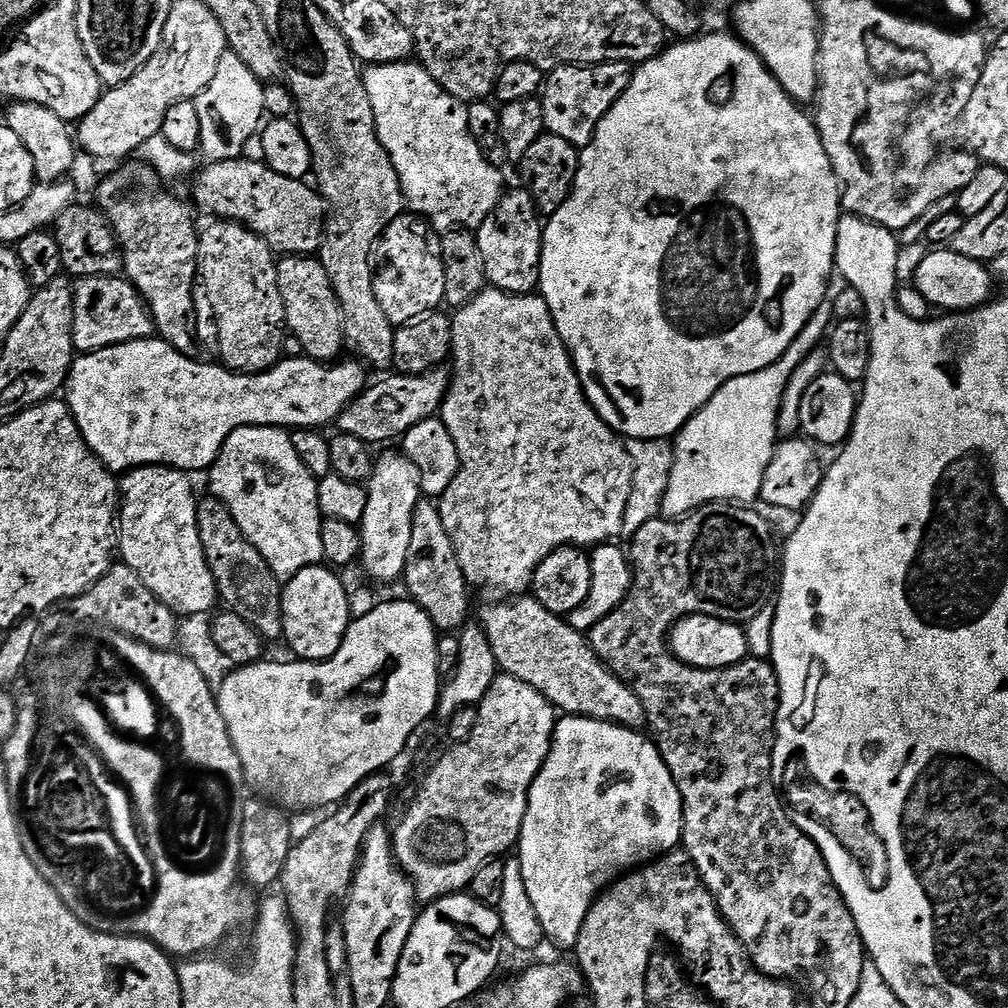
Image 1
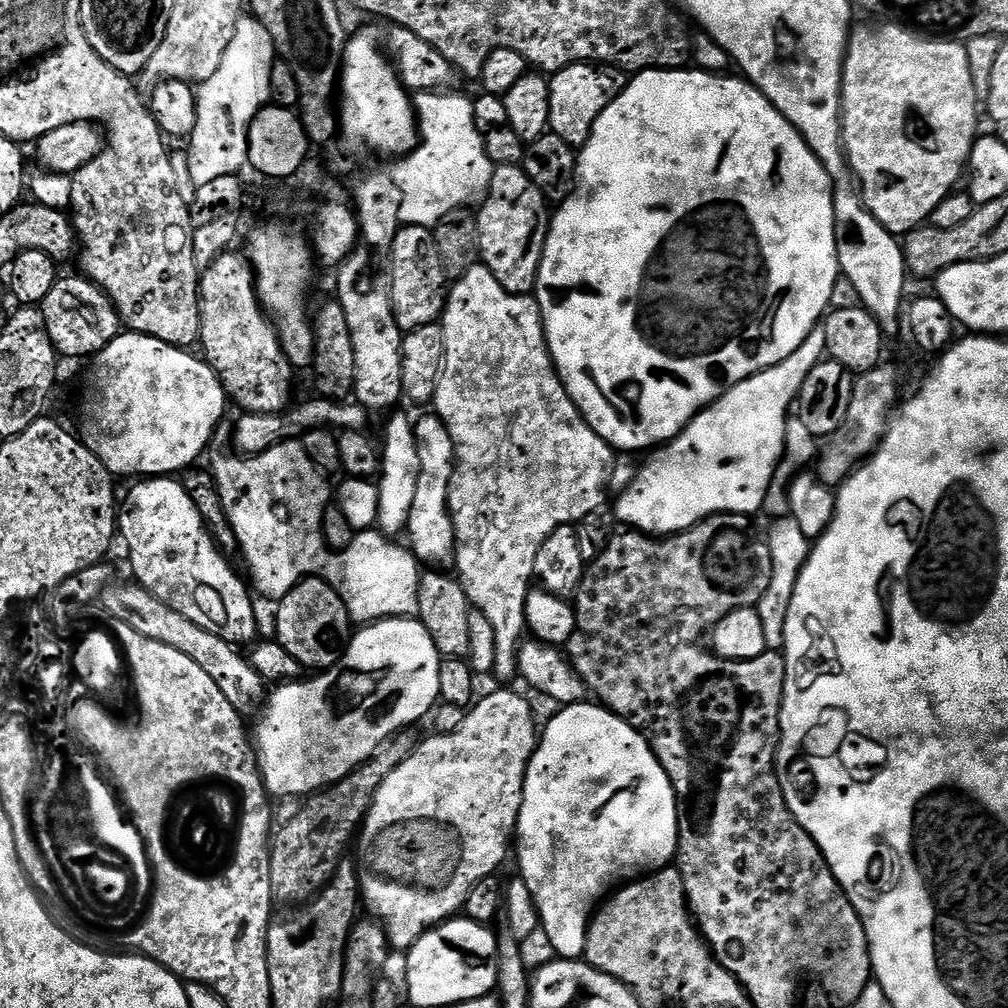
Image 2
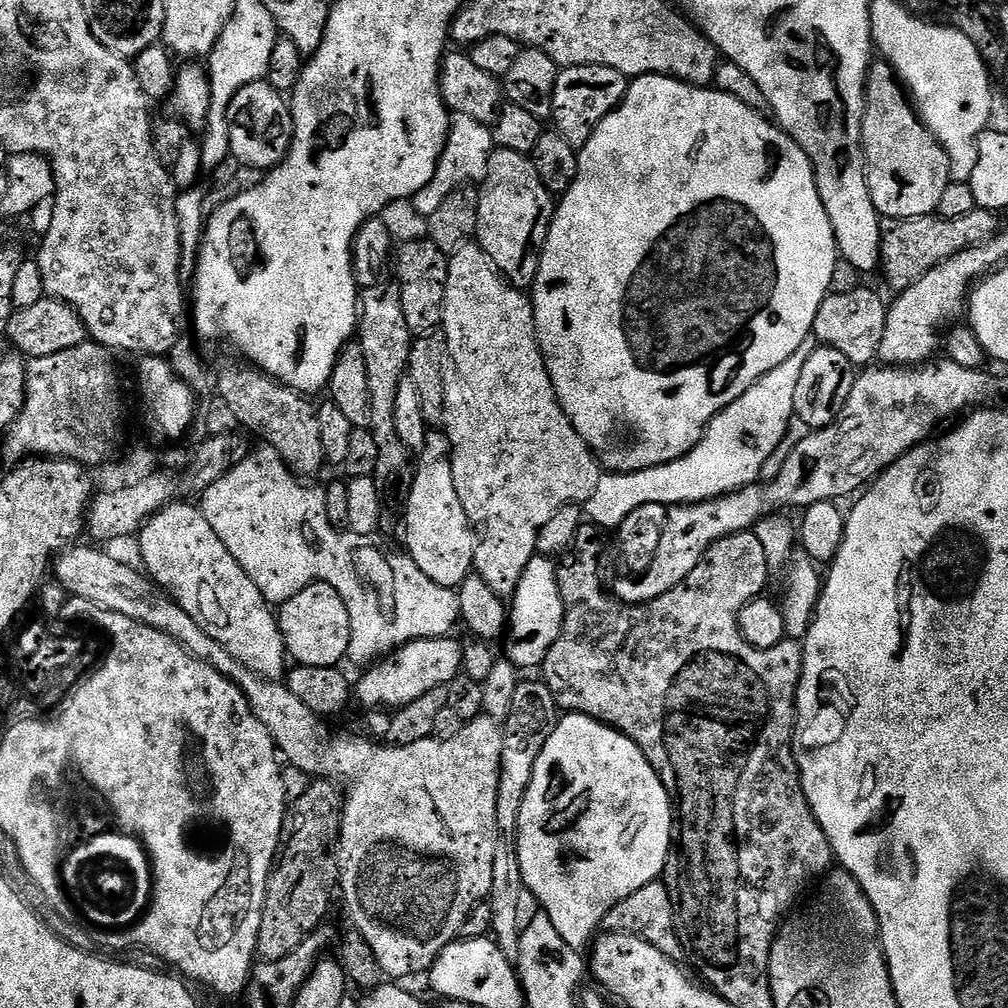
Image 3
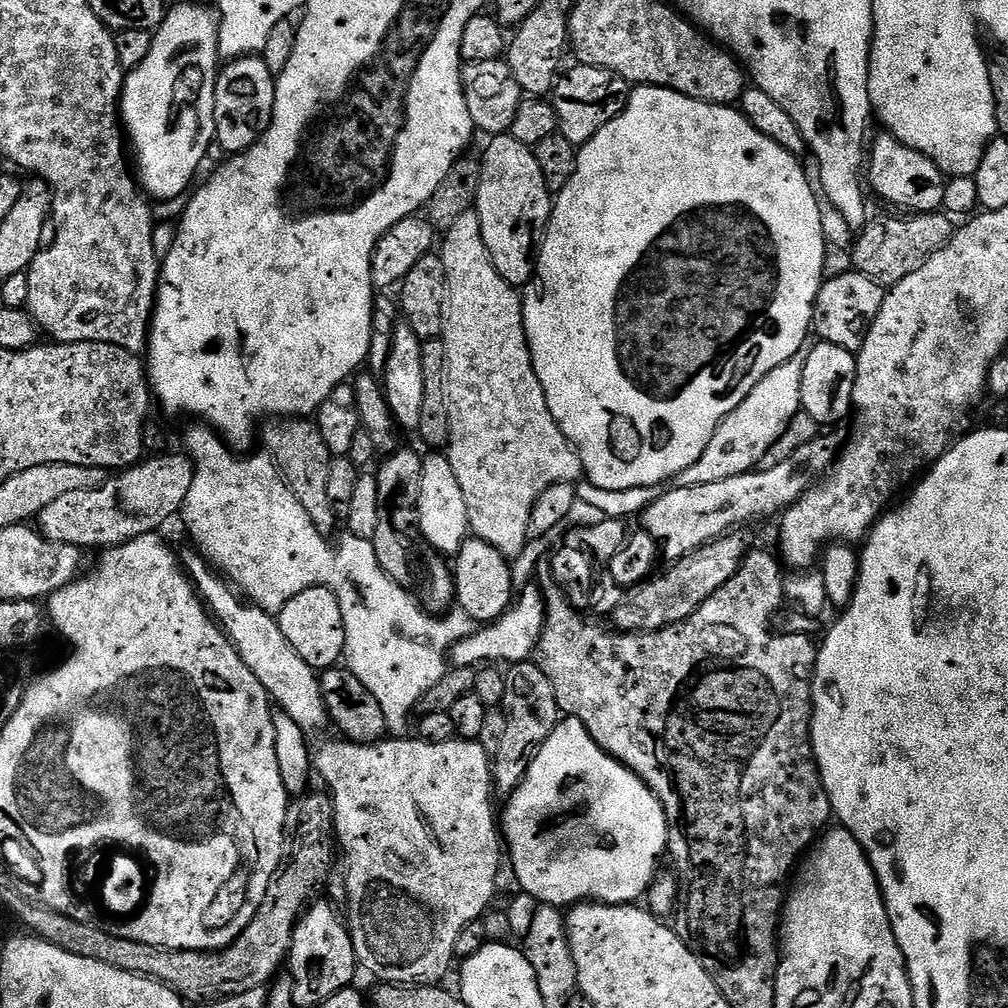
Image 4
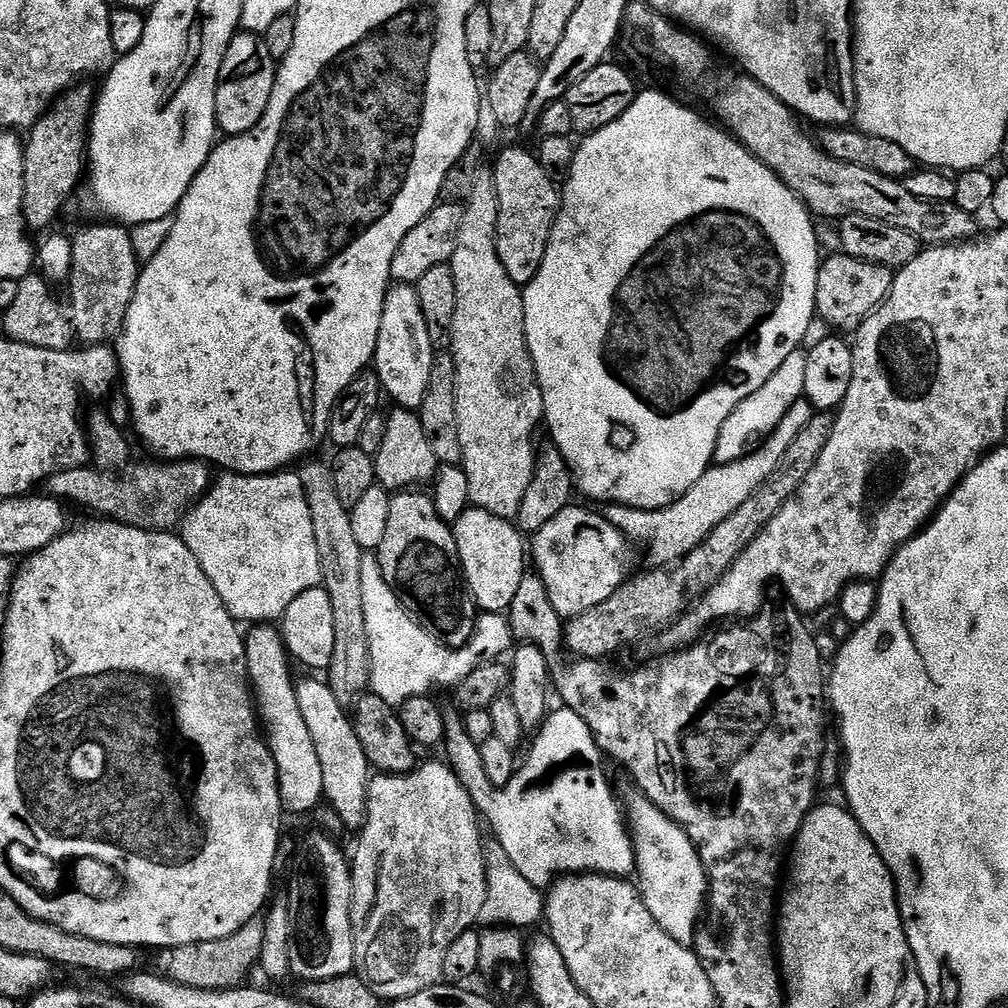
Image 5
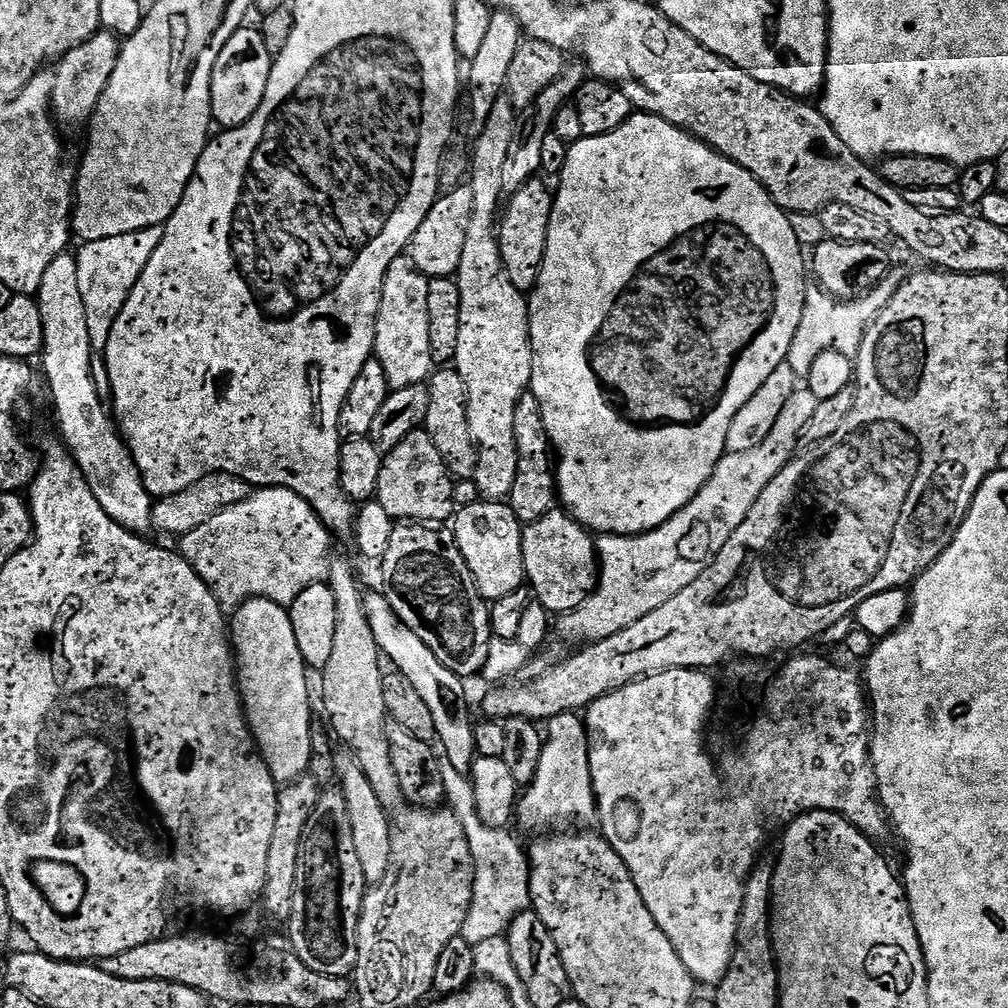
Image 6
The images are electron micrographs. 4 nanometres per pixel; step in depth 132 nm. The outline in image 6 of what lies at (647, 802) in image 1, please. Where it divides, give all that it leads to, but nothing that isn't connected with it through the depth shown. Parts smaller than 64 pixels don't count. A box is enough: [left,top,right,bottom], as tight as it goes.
[364,591,596,834]

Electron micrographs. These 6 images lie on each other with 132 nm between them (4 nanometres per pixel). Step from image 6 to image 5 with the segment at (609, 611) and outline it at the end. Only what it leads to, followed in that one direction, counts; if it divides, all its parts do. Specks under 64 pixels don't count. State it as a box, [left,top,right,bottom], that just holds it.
[602,398,814,565]

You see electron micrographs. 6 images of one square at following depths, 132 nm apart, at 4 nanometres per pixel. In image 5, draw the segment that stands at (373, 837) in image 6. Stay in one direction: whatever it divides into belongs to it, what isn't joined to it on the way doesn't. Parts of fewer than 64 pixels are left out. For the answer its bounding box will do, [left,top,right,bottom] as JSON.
[296,679,370,830]

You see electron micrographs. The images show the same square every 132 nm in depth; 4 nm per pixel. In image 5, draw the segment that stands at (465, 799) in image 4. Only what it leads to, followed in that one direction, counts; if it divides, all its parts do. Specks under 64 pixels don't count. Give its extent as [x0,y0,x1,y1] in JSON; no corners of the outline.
[350,763,487,1002]

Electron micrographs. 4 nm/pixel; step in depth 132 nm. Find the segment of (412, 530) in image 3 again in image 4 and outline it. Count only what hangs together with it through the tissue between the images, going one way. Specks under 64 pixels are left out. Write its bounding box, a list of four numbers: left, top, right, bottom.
[416,455,469,558]

